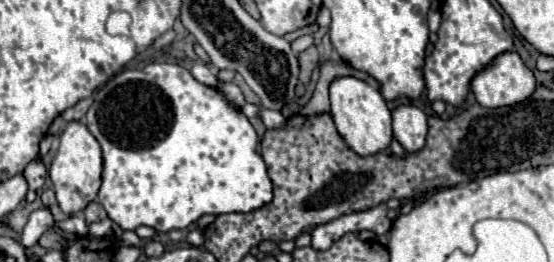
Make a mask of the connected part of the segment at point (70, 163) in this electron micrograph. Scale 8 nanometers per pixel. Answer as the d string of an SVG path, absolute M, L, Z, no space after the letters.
M69 122L65 130L59 136L59 150L57 156L51 164L49 178L55 188L57 202L61 210L67 216L75 216L87 208L97 198L99 184L101 184L101 174L103 174L103 156L101 156L101 146L95 140L95 136L87 130L85 124L81 122Z

